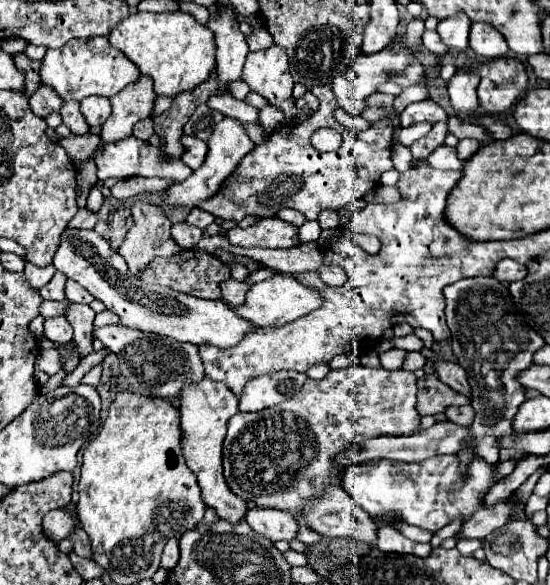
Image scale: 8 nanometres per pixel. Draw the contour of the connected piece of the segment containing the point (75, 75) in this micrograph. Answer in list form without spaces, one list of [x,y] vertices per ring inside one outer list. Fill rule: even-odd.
[[[106,37],[96,39],[74,39],[68,41],[60,49],[48,49],[46,57],[42,61],[40,79],[44,85],[50,85],[56,89],[56,93],[64,101],[82,101],[90,95],[100,97],[112,97],[120,93],[126,85],[136,83],[140,79],[140,69],[118,49],[112,49]]]

